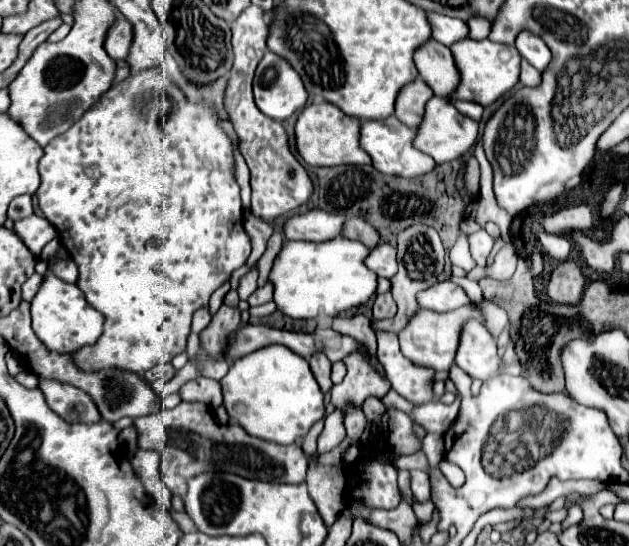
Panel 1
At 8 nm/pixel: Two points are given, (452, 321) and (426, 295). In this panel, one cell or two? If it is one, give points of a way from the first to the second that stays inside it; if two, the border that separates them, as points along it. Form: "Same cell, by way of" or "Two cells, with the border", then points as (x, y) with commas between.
Two cells, with the border (420, 308), (432, 310), (433, 312), (447, 313), (450, 311), (455, 311), (457, 310), (457, 308), (472, 303)

